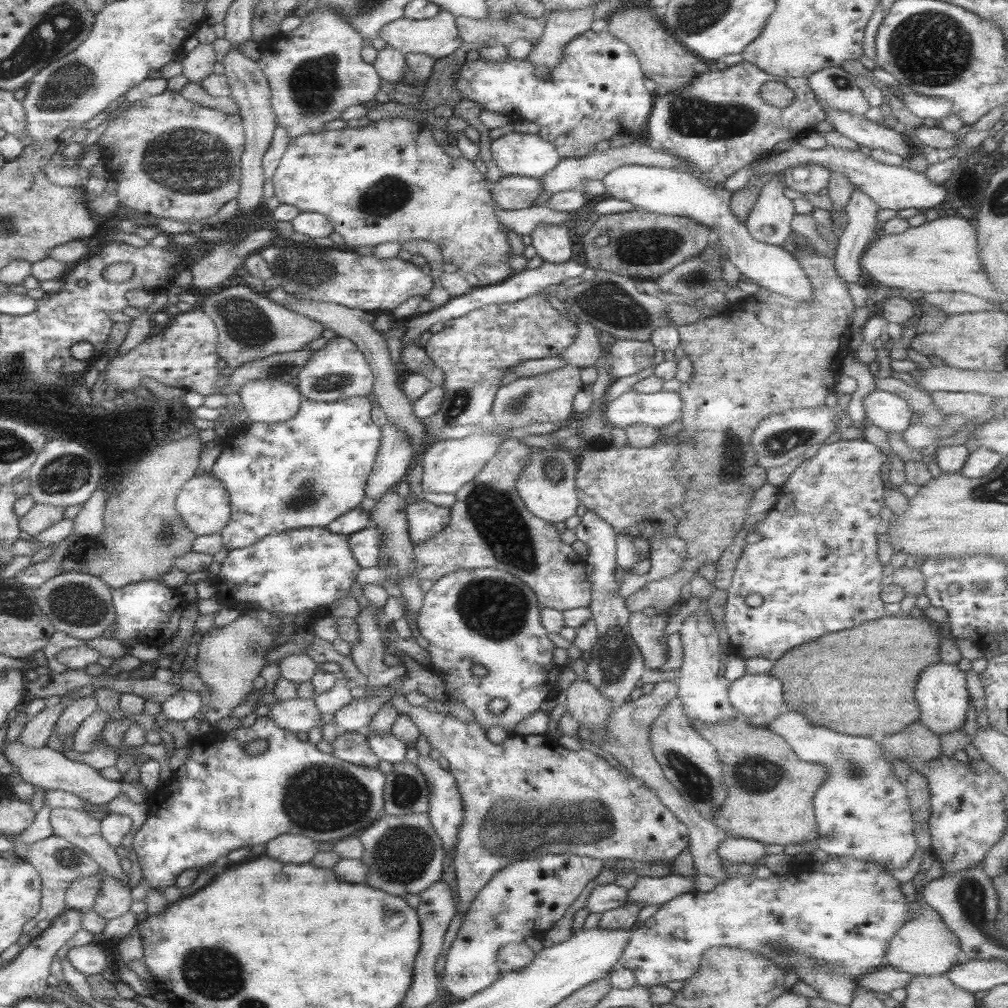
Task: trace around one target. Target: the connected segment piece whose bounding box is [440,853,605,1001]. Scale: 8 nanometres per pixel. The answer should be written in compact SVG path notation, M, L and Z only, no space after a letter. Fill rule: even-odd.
M545 854L518 860L502 868L475 894L452 943L444 967L442 986L452 1001L481 992L499 979L498 951L507 944L524 942L528 936L541 938L564 916L566 909L584 892L605 864L577 854Z

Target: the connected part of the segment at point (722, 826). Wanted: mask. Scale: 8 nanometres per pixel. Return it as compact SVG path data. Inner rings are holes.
M738 718L714 725L690 721L690 726L717 750L723 782L730 790L712 820L720 830L732 837L780 846L807 844L817 839L813 798L827 779L824 766L798 759L784 738L769 729L748 726Z

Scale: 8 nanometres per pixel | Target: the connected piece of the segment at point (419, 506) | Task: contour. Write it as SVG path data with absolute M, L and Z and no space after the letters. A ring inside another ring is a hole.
M422 500L408 505L406 512L409 537L414 546L446 528L451 517L451 507L436 506L434 503Z

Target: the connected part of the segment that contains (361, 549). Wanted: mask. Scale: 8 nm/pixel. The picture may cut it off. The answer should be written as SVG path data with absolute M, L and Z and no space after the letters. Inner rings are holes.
M370 525L354 534L349 535L348 542L361 568L375 567L379 564L379 554L383 533Z

